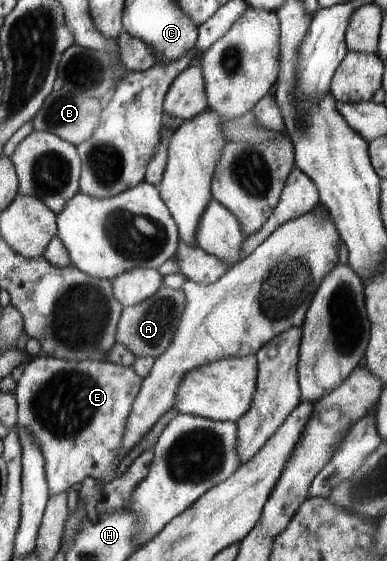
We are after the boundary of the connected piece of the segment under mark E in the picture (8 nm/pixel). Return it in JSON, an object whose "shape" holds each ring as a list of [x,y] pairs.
{"shape":[[[39,355],[31,359],[16,382],[17,422],[16,429],[33,431],[35,443],[41,449],[45,460],[45,477],[49,495],[57,495],[69,490],[73,484],[82,483],[85,479],[101,479],[107,484],[116,479],[125,435],[125,423],[133,403],[140,395],[141,376],[130,367],[115,365],[109,361],[65,361],[49,356]]]}

